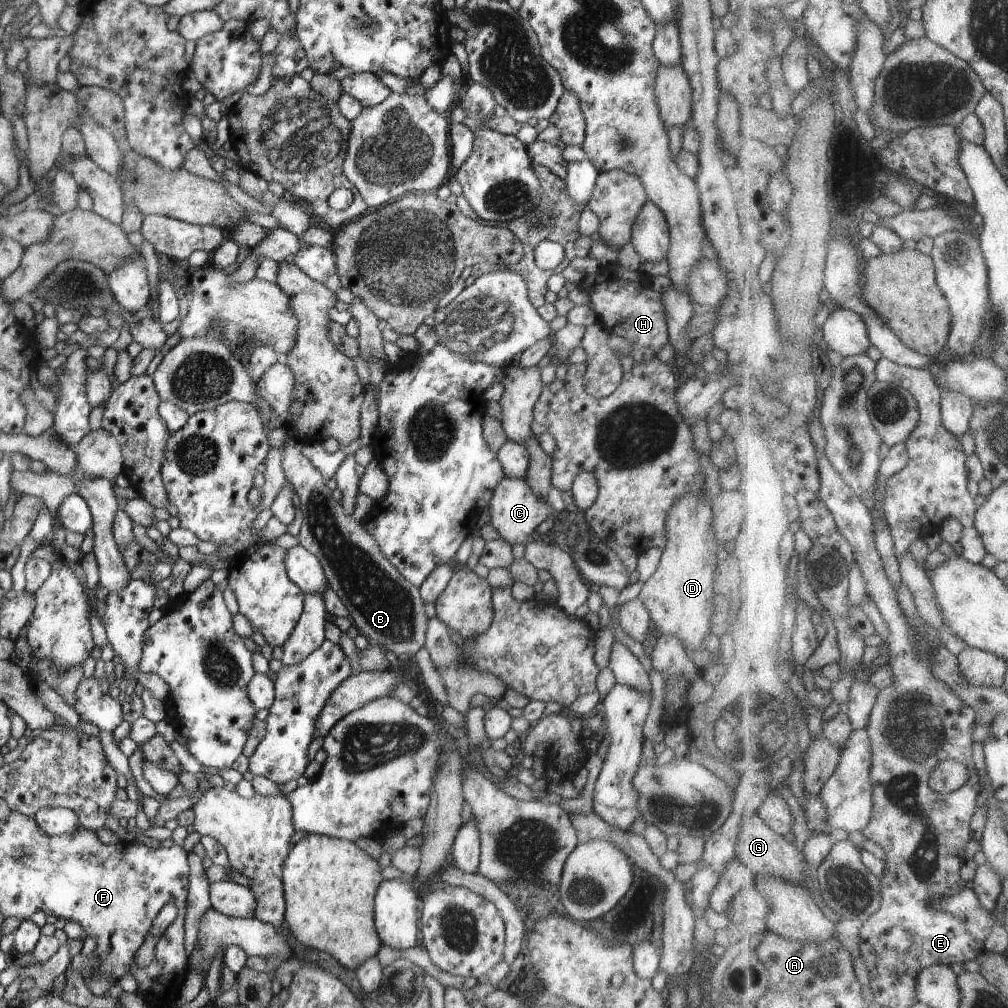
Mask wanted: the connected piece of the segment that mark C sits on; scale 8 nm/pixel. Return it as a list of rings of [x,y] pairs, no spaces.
[[[505,477],[496,486],[488,508],[490,509],[490,524],[498,531],[500,537],[510,545],[526,544],[536,536],[538,526],[553,512],[547,500],[541,500],[524,479]]]

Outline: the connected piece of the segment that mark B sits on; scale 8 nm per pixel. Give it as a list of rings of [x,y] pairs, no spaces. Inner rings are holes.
[[[286,432],[281,466],[300,499],[299,508],[304,517],[298,535],[301,546],[320,560],[329,588],[346,606],[351,623],[370,643],[394,655],[405,653],[414,658],[425,646],[429,622],[419,588],[403,578],[384,557],[376,540],[364,529],[363,522],[356,522],[334,500],[324,476],[303,456],[304,446],[293,438],[294,433]]]

